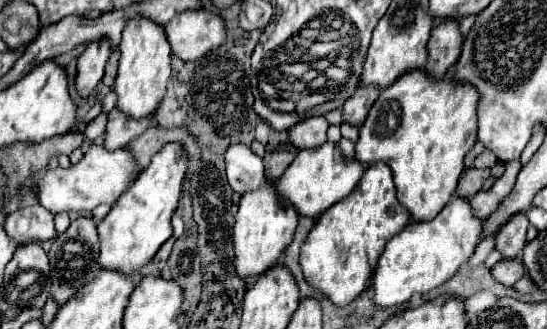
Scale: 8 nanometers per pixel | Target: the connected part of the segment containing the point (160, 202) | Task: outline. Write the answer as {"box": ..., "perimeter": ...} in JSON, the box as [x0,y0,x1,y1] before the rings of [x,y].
{"box":[98,144,186,274],"perimeter":[[[166,144],[150,162],[150,166],[138,174],[134,184],[118,198],[108,216],[98,224],[100,234],[100,268],[118,270],[122,274],[136,274],[148,264],[160,246],[172,236],[170,216],[174,214],[182,180],[186,174],[186,152],[180,144]]]}

